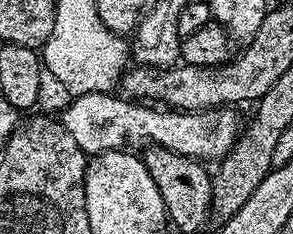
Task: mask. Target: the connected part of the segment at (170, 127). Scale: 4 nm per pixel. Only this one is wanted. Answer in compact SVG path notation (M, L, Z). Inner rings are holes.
M88 92L70 101L65 108L65 113L59 117L60 123L90 157L99 156L103 152L128 149L129 140L158 140L161 144L170 144L173 147L170 149L174 153L188 156L198 162L210 162L209 160L215 159L216 161L224 157L239 136L236 118L231 113L225 112L229 110L161 110L165 112L156 112L155 109L144 108L141 104L128 104L127 101L120 100L117 94L107 92Z

